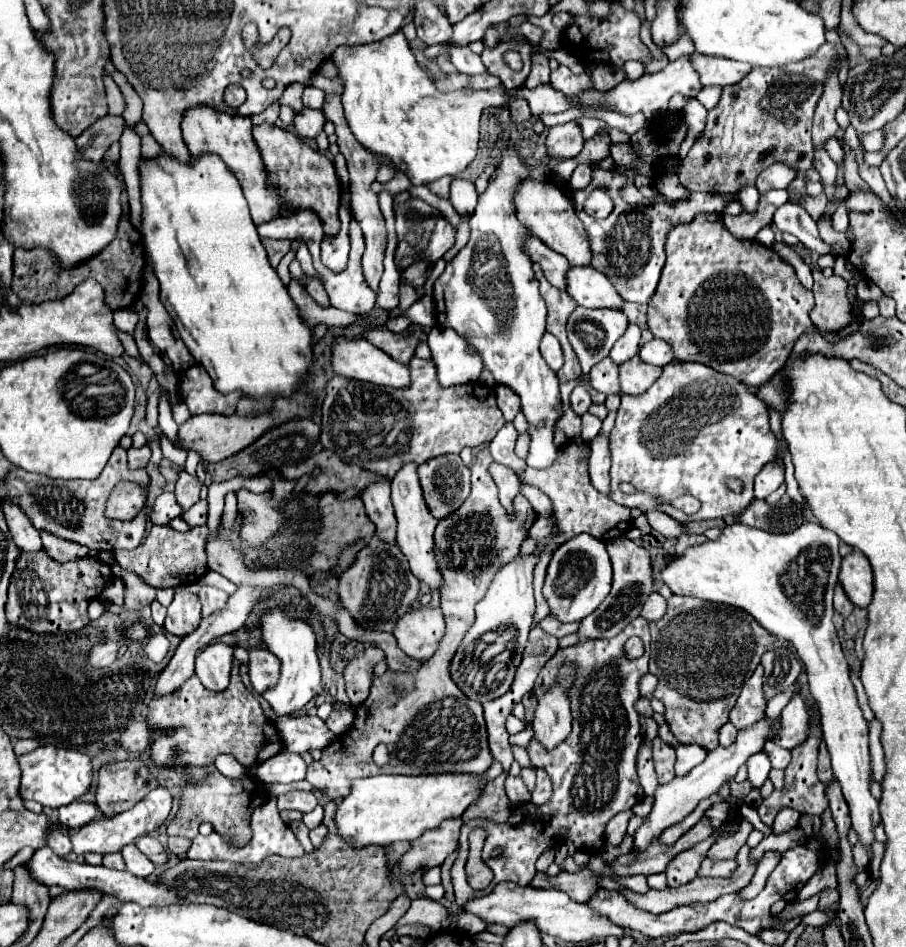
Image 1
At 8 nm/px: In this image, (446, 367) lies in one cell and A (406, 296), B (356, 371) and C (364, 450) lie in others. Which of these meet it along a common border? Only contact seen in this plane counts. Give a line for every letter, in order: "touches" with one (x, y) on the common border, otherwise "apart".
A: apart
B: apart
C: touches (446, 386)

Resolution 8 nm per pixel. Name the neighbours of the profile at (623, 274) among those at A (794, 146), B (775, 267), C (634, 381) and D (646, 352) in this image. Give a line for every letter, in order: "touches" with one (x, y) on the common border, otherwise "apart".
A: touches (709, 192)
B: touches (665, 241)
C: apart
D: apart

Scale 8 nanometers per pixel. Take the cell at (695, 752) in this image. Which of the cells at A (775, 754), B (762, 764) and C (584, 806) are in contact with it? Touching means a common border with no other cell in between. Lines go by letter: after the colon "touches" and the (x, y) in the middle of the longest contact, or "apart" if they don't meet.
A: apart
B: apart
C: apart

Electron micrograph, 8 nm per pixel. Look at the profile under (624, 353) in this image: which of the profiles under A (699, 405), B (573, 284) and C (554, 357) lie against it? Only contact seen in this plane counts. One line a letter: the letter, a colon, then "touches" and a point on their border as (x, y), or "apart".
A: apart
B: apart
C: apart

